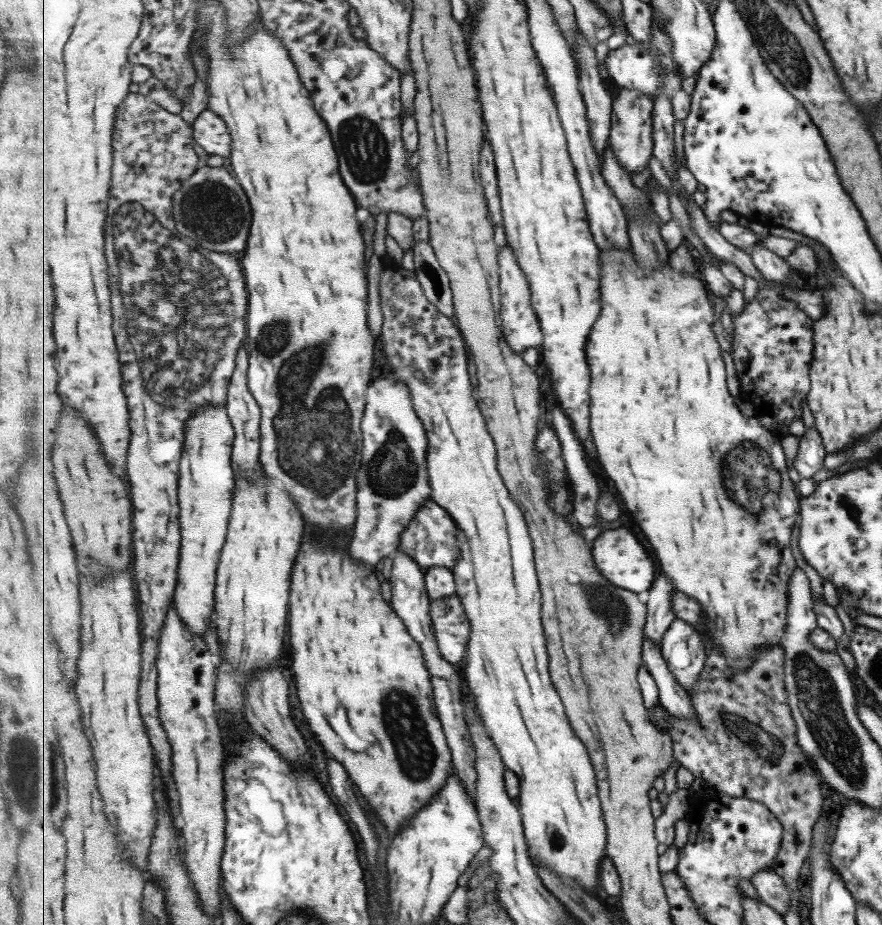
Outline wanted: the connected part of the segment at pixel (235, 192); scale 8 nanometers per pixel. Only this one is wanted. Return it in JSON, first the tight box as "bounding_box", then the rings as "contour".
{"bounding_box":[173,165,252,254],"contour":[[[205,165],[185,181],[173,197],[173,215],[177,234],[199,244],[203,249],[223,254],[247,249],[252,228],[252,205],[243,186],[224,167]]]}

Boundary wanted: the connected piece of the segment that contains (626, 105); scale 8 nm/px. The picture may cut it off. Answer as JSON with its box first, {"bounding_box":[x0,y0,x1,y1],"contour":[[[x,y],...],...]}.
{"bounding_box":[610,88,656,175],"contour":[[[621,88],[621,94],[615,97],[612,110],[612,129],[610,134],[611,147],[619,157],[621,165],[631,175],[640,170],[649,170],[649,158],[654,156],[656,143],[653,136],[653,110],[656,107],[651,97],[643,96],[643,91]]]}

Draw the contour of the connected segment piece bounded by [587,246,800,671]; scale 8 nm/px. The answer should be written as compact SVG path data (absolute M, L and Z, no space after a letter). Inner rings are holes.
M634 248L601 251L603 281L601 293L604 296L604 310L593 327L587 343L589 366L592 369L592 434L599 452L600 464L607 477L615 483L618 496L625 504L632 520L647 538L660 572L671 579L677 590L697 599L703 605L707 622L703 624L706 636L710 636L713 646L719 645L733 669L747 671L753 666L757 654L765 647L783 643L789 626L789 600L792 598L793 571L797 571L797 560L791 550L791 532L800 518L800 498L797 487L789 478L789 467L785 452L781 448L781 438L761 423L757 416L745 416L727 388L727 364L723 360L721 344L715 336L715 308L711 304L707 286L702 277L689 272L678 272L669 262L660 264L656 270L644 264L637 257Z

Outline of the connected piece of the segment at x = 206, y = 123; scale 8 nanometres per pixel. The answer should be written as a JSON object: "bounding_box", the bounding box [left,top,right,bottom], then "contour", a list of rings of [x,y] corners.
{"bounding_box":[193,108,233,156],"contour":[[[207,108],[193,123],[196,142],[208,153],[231,156],[233,136],[224,117]]]}

